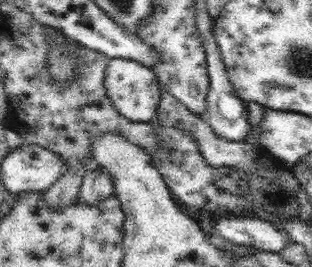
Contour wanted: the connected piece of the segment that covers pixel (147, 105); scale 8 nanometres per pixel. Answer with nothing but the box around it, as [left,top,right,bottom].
[105,59,161,123]

